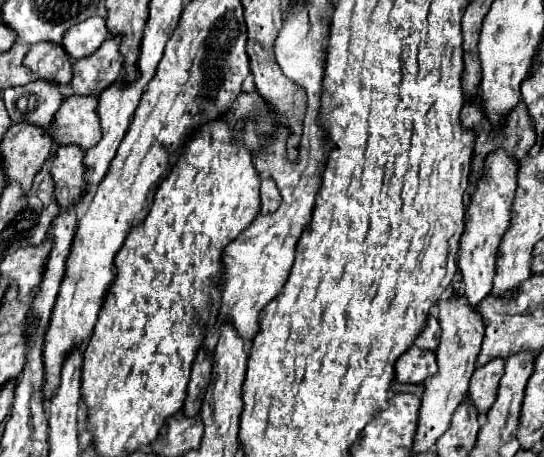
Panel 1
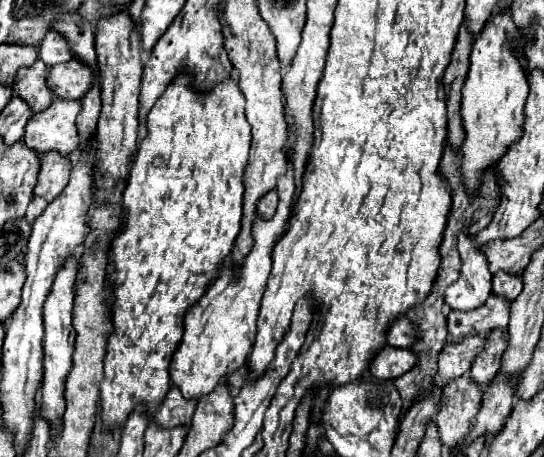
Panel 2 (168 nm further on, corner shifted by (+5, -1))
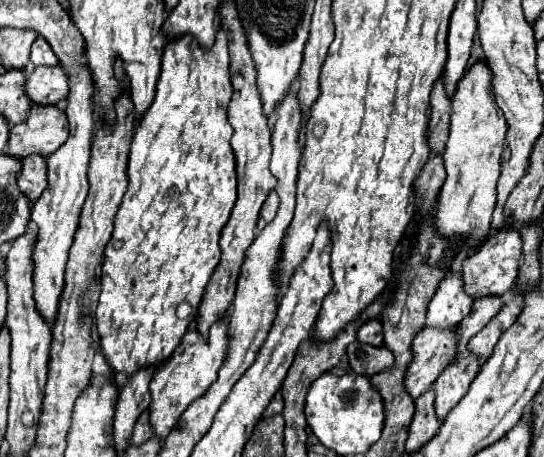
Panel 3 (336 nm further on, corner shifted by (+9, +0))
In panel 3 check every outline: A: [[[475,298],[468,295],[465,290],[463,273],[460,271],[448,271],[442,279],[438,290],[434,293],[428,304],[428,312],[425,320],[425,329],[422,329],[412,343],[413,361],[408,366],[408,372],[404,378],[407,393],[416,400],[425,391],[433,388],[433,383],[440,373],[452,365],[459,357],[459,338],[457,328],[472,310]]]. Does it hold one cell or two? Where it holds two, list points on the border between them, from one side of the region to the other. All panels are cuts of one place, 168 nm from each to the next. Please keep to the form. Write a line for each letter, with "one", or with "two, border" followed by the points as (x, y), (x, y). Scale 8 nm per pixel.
A: two, border (458, 325), (455, 324), (448, 329), (440, 327), (425, 328)

